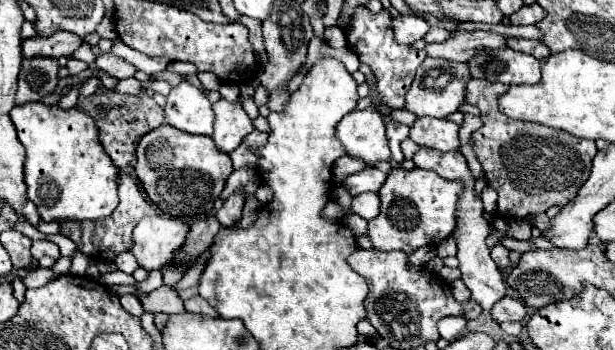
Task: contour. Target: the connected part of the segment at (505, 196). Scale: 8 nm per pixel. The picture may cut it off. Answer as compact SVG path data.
M469 80L467 102L481 110L483 126L473 132L471 142L485 170L487 184L497 190L497 214L505 220L525 218L545 212L551 206L565 206L587 182L597 146L593 140L575 138L563 130L547 128L533 122L511 120L497 108L497 98L509 90L507 84L487 80Z

